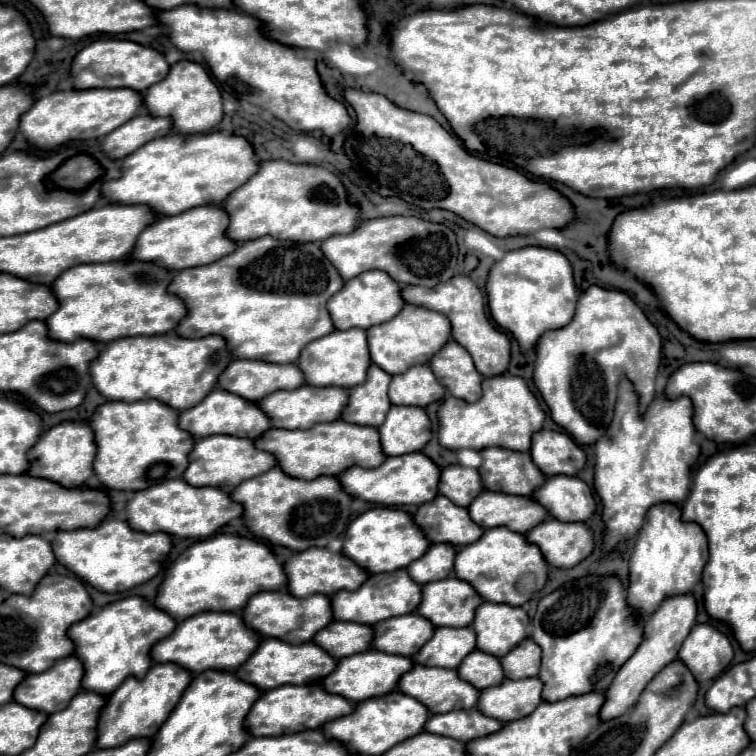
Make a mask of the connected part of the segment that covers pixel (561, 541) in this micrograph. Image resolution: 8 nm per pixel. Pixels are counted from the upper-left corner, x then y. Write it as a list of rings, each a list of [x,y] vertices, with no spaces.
[[[548,518],[526,534],[536,544],[546,562],[556,568],[574,568],[594,552],[594,536],[584,522],[560,522]]]

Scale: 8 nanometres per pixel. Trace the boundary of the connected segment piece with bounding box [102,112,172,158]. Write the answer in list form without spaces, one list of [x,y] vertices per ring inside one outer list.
[[[142,112],[136,118],[122,124],[120,128],[116,128],[114,132],[110,132],[102,142],[102,150],[110,158],[124,158],[130,152],[136,152],[142,144],[154,138],[166,136],[170,132],[172,132],[170,118],[160,118],[160,116]]]

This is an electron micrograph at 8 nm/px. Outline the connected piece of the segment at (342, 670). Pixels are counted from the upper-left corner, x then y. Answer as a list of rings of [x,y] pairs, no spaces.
[[[368,650],[338,660],[336,670],[322,680],[322,686],[330,694],[340,694],[352,702],[364,702],[394,692],[398,688],[398,676],[402,676],[402,672],[410,672],[410,668],[414,668],[414,660],[408,656],[390,656],[388,652]]]

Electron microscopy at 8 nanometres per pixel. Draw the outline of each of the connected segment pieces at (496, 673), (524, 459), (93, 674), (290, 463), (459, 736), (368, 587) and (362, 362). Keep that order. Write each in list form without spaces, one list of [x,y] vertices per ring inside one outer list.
[[[470,652],[464,662],[458,666],[458,674],[460,678],[464,678],[466,682],[470,682],[472,686],[484,690],[490,686],[498,686],[504,680],[504,672],[502,672],[502,664],[496,656],[490,656],[486,652]]]
[[[484,448],[484,464],[478,468],[484,488],[492,492],[530,496],[546,476],[538,472],[528,452],[516,452],[508,448]]]
[[[128,596],[104,606],[98,614],[88,616],[70,626],[68,636],[76,644],[76,656],[84,664],[84,680],[82,688],[98,694],[114,692],[128,676],[142,678],[152,666],[150,648],[162,640],[162,636],[170,636],[174,632],[174,624],[178,624],[168,612],[154,608],[154,604],[146,602],[142,596]]]
[[[344,420],[314,424],[306,430],[270,428],[256,440],[256,448],[272,452],[278,458],[278,466],[286,474],[304,480],[314,480],[318,476],[340,476],[352,466],[378,468],[378,464],[386,460],[386,456],[382,456],[382,444],[378,440],[378,428],[346,424]]]
[[[478,708],[472,710],[456,710],[448,714],[432,714],[426,722],[426,732],[448,736],[468,744],[478,736],[488,736],[490,732],[498,732],[502,724],[494,718],[484,716]]]
[[[406,568],[384,572],[384,574],[372,574],[358,590],[348,592],[342,590],[332,596],[332,612],[334,620],[346,620],[346,622],[358,622],[358,624],[378,624],[382,620],[412,614],[418,610],[422,602],[422,586],[414,584],[410,576],[406,576]]]
[[[350,328],[350,330],[334,330],[328,336],[322,336],[310,342],[300,358],[298,366],[304,372],[306,384],[312,386],[342,386],[354,388],[354,384],[362,384],[366,380],[366,368],[370,368],[370,356],[366,356],[366,330]]]

